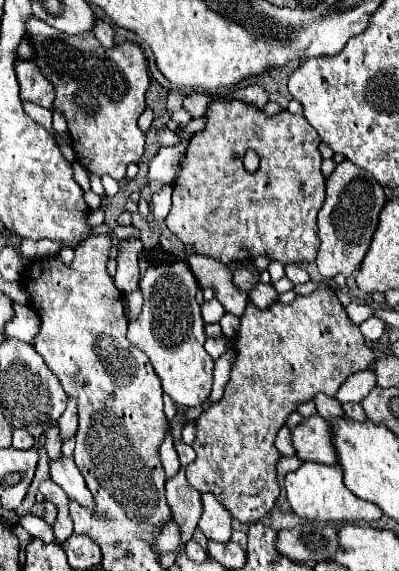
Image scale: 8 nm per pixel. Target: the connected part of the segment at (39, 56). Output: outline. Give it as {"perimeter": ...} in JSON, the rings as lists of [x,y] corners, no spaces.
{"perimeter":[[[35,16],[27,20],[27,36],[35,48],[33,60],[55,86],[53,110],[61,112],[69,124],[77,162],[93,176],[109,174],[115,180],[123,180],[127,166],[141,160],[145,146],[145,134],[137,126],[137,118],[145,110],[145,90],[149,86],[143,50],[133,42],[105,50],[91,32],[67,36]]]}

